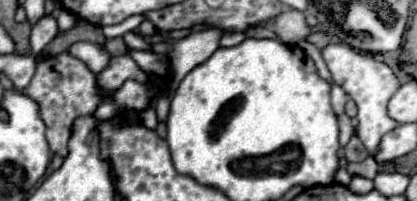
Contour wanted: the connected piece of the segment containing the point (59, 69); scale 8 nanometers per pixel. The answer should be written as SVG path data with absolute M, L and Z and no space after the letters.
M63 52L59 56L39 60L37 72L29 86L25 88L25 94L39 104L39 116L47 126L47 142L53 154L67 156L67 140L69 140L69 128L77 116L93 114L95 106L101 102L101 96L97 94L97 82L95 74L85 68L85 64L71 54Z

